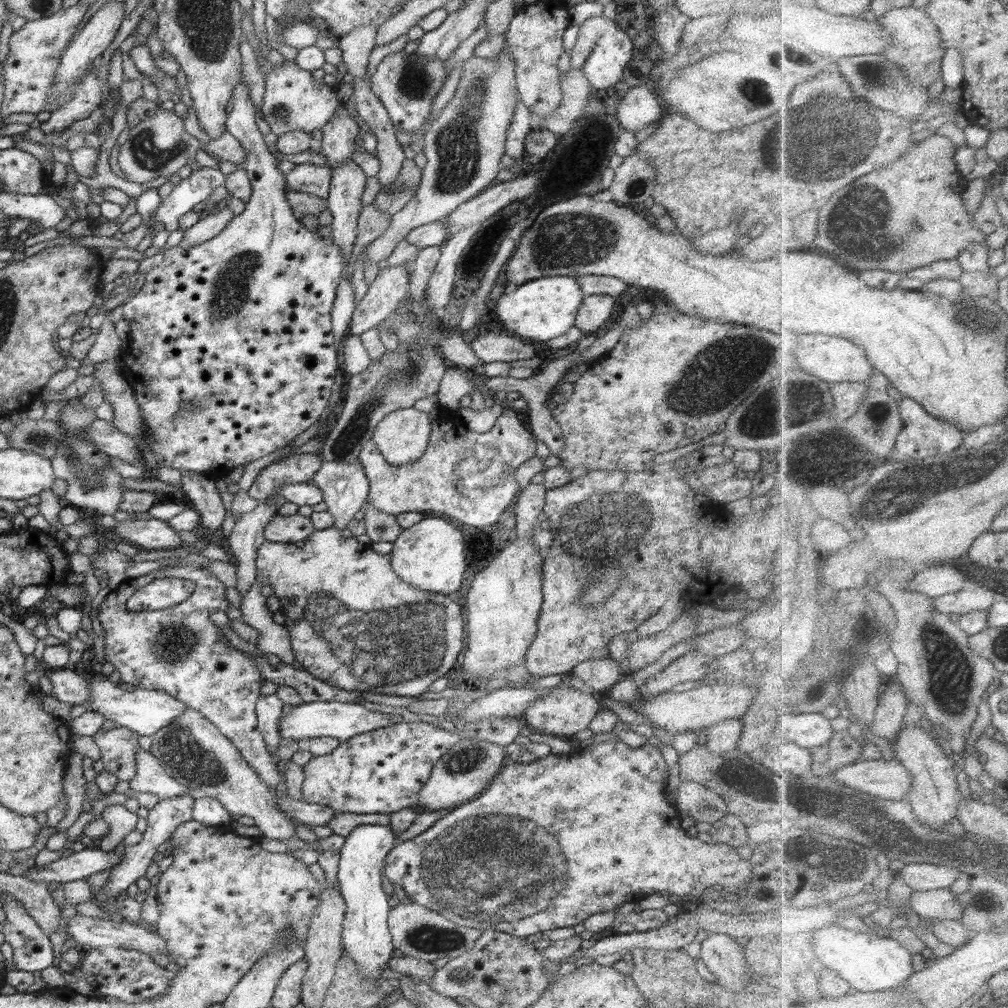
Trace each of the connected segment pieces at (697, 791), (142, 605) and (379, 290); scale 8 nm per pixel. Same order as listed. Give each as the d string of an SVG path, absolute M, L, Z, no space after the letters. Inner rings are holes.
M691 780L681 781L675 797L680 814L690 816L696 822L713 824L728 814L722 794Z
M158 578L133 592L127 608L136 612L164 611L192 596L196 583L182 578Z
M407 261L379 272L369 285L366 295L357 302L349 326L350 337L357 338L362 332L395 315L398 304L409 295L412 264Z

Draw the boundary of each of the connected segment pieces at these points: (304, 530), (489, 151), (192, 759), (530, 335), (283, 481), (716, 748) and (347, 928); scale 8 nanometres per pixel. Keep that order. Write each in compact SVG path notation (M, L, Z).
M279 513L272 518L272 522L264 530L265 541L296 544L307 541L308 536L314 532L311 518L302 514L281 516Z
M500 41L495 44L499 49L497 57L488 60L472 56L462 64L463 73L459 80L454 98L441 110L438 116L432 120L432 126L426 131L420 144L423 147L422 154L427 158L427 163L421 170L421 181L414 191L410 202L391 216L388 228L370 243L363 257L365 263L372 262L378 265L381 260L388 258L396 248L396 245L405 239L405 236L418 226L427 225L444 220L445 216L453 213L459 205L468 202L478 196L483 190L497 182L496 176L502 168L500 158L505 154L505 140L507 139L508 126L512 124L515 106L518 101L515 83L516 63L510 55L508 48Z
M186 709L177 716L171 725L158 730L153 734L149 752L160 761L166 774L175 778L180 784L192 788L196 793L215 798L231 815L250 816L255 820L255 826L259 828L260 838L272 838L272 840L290 840L296 835L295 823L285 812L282 812L276 804L276 793L250 768L250 765L240 755L226 735L219 731L206 717L197 710Z
M542 277L534 279L533 281L526 282L517 286L516 290L512 292L510 290L507 294L502 294L498 300L496 300L496 314L498 314L498 320L502 322L502 326L512 335L516 335L521 339L527 340L528 342L540 341L546 342L551 338L558 338L569 328L575 326L575 316L578 307L582 304L582 299L585 294L582 292L578 281L574 277Z
M311 453L290 454L284 460L273 462L261 470L248 495L258 502L264 502L278 485L309 483L318 473L322 460L316 453Z
M728 718L706 729L704 731L707 737L705 746L708 751L722 755L736 749L745 723L745 720L739 720L739 718Z
M369 824L354 828L354 830L345 837L344 845L340 849L337 878L340 883L339 892L341 892L345 900L345 905L347 906L341 933L343 948L345 953L356 962L356 966L358 966L362 978L366 978L368 982L376 982L382 978L382 972L388 967L390 957L392 957L395 952L387 921L391 907L390 902L388 902L389 896L386 895L382 889L382 873L385 859L396 844L396 833L389 826Z

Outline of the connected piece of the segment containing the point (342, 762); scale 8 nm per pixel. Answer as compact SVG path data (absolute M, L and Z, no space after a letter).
M489 716L474 722L459 724L456 732L451 733L423 721L394 723L350 738L341 743L330 754L312 757L303 766L305 779L302 785L303 800L308 803L327 806L336 813L376 813L390 814L405 808L417 808L420 789L428 782L434 763L451 747L462 739L470 738L490 742L506 748L514 743L516 736L525 726L524 718L512 716Z

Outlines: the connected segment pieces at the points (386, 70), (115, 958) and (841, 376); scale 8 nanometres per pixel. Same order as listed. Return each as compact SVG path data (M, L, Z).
M402 50L397 54L386 56L378 64L376 73L369 79L371 91L389 112L395 132L406 132L408 136L413 137L424 128L424 124L430 118L433 118L431 104L447 79L445 63L446 60L438 57L426 59L416 52L406 54Z
M101 947L85 951L78 968L84 976L84 981L88 982L98 994L116 997L128 1004L154 1001L162 997L170 989L172 980L171 973L158 965L148 954L117 947Z
M804 334L800 336L798 360L804 370L820 376L826 382L868 382L874 374L874 366L870 364L866 350L850 342L848 338L834 338L824 334Z

